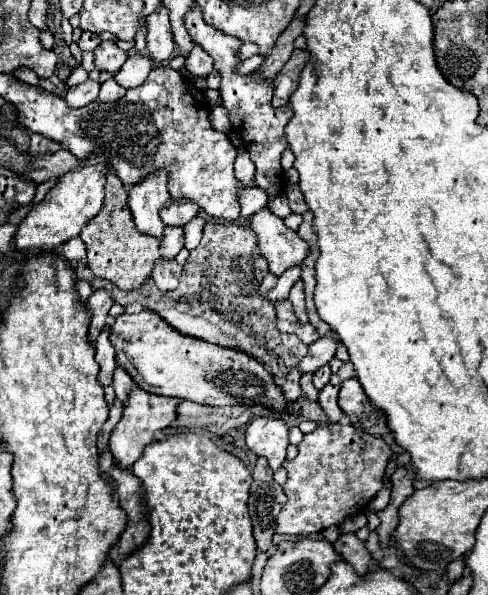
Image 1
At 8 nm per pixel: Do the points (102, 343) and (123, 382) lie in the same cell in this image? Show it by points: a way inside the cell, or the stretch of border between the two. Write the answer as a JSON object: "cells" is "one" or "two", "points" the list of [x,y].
{"cells":"two","points":[[113,386],[114,371],[117,369],[118,365]]}

